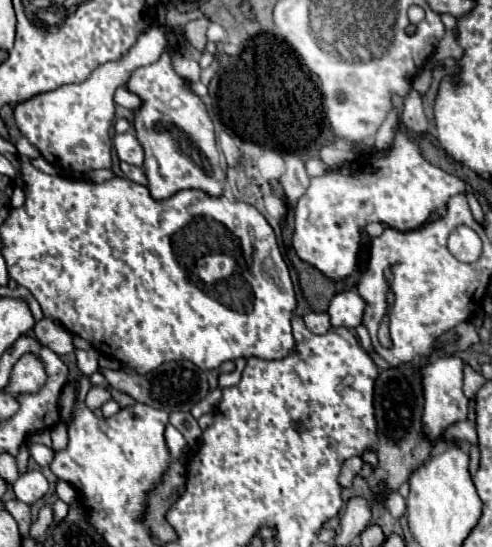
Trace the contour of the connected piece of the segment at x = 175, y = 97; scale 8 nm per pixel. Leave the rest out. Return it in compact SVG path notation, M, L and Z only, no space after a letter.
M161 25L161 27L167 31L167 51L163 51L163 55L155 63L151 63L147 67L139 67L125 85L133 95L139 95L139 99L141 99L139 109L135 109L133 127L135 127L135 135L139 139L143 151L145 151L143 169L149 179L147 187L155 199L167 199L181 189L201 189L209 195L221 195L223 185L225 185L225 171L219 163L221 159L219 159L219 151L217 151L217 143L215 143L213 121L207 113L205 103L193 93L189 83L183 83L183 79L179 79L179 75L175 75L175 67L171 67L171 55L181 53L183 35L167 29L165 25Z

